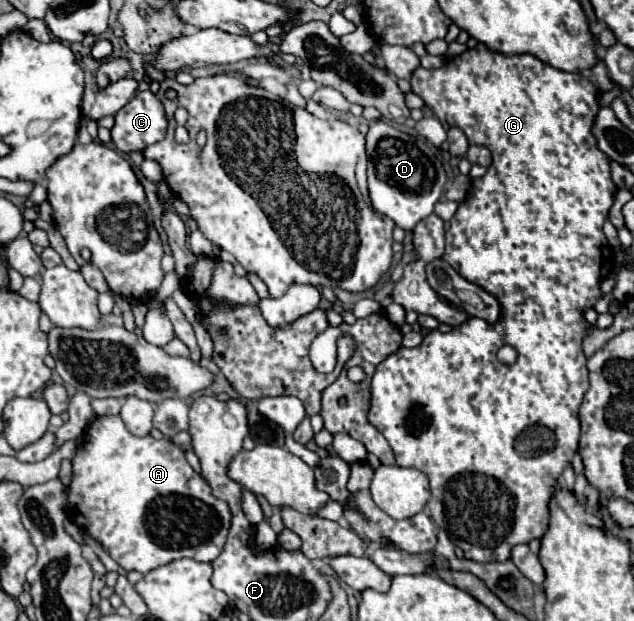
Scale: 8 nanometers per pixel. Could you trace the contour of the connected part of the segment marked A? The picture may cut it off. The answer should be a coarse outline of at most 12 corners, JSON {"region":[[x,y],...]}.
{"region":[[120,416],[80,438],[68,518],[124,570],[216,560],[226,502]]}

